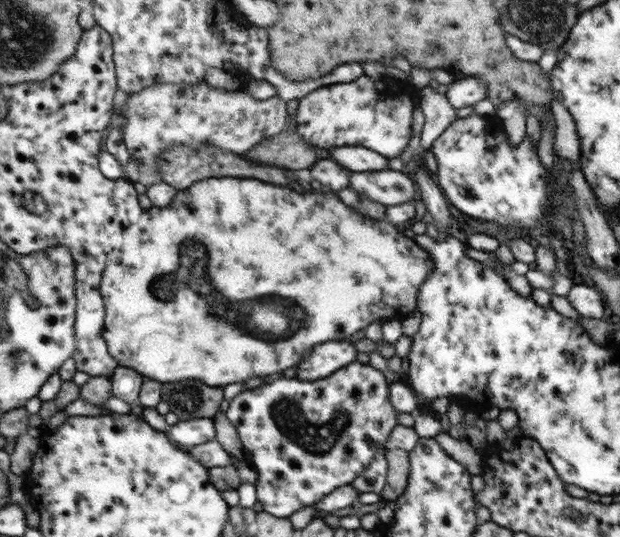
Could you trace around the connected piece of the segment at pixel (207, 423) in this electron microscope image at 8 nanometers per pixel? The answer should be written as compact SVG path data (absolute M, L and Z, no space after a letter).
M198 418L178 421L175 425L171 425L169 434L180 445L187 448L194 447L216 438L214 419Z

